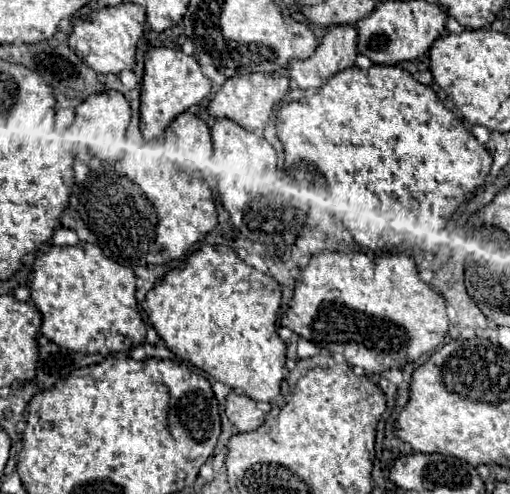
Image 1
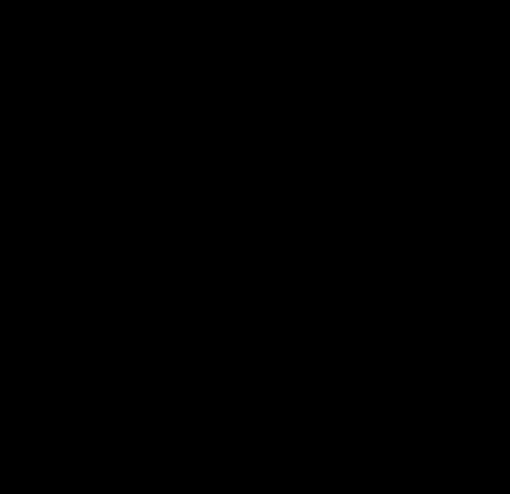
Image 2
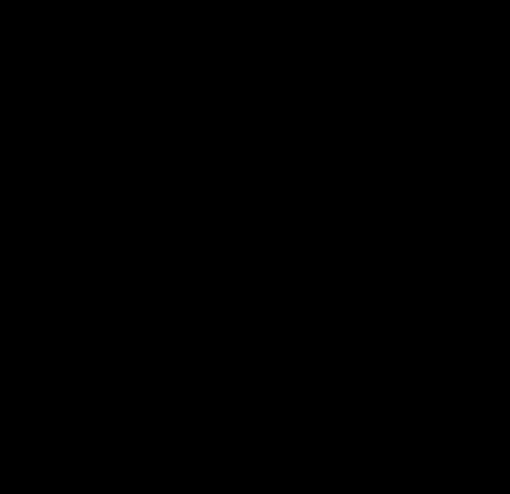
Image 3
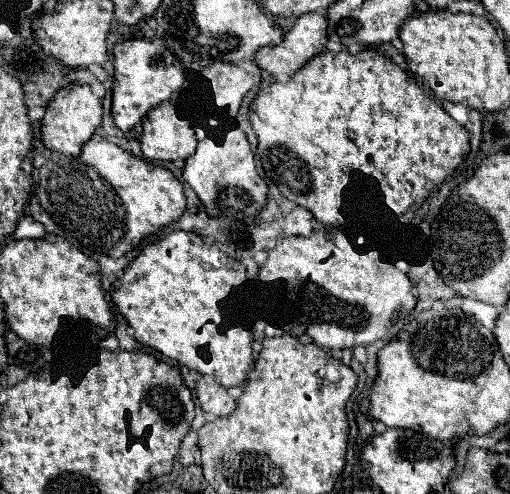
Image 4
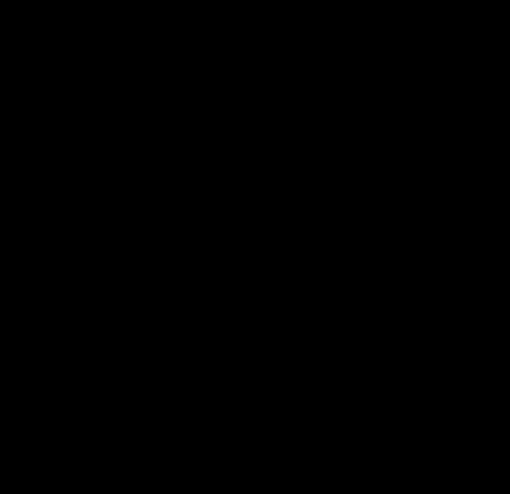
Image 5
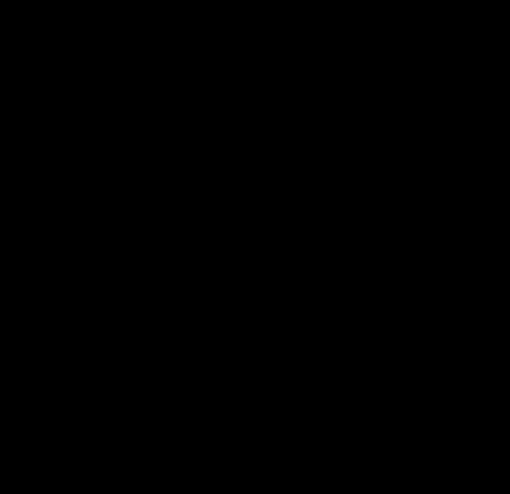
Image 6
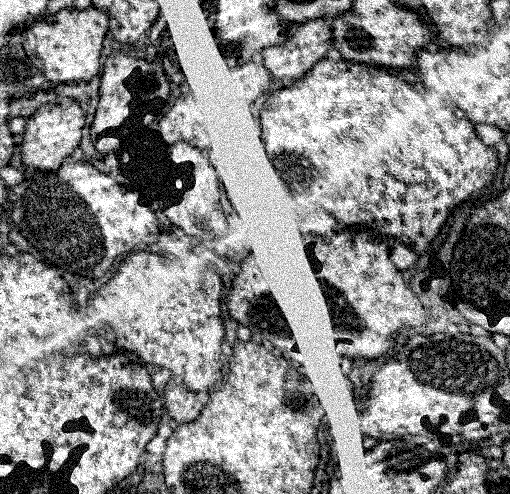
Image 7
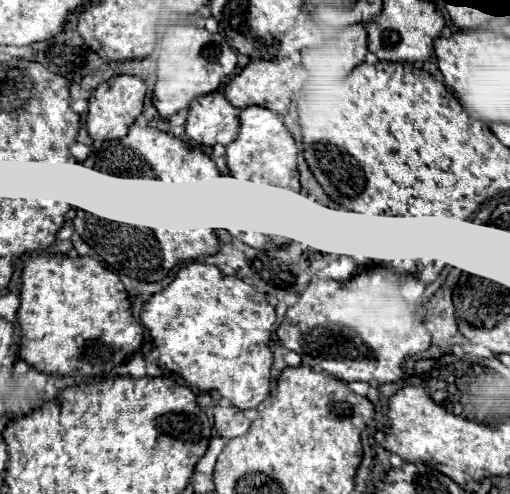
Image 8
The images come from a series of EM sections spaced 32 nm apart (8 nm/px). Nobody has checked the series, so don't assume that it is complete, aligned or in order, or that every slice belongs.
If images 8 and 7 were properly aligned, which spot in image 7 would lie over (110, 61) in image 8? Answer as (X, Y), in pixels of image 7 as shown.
(50, 81)

